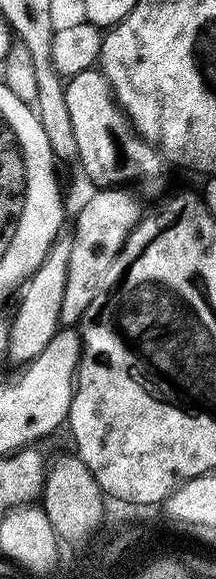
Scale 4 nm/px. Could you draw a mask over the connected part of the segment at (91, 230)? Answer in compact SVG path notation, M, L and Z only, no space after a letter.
M100 188L96 195L85 204L76 218L76 231L70 234L72 251L66 276L66 296L62 296L62 312L60 321L65 327L72 328L79 323L80 317L90 308L90 300L100 287L102 276L114 264L118 252L124 247L128 233L145 213L146 207L132 188Z

